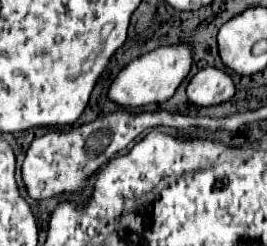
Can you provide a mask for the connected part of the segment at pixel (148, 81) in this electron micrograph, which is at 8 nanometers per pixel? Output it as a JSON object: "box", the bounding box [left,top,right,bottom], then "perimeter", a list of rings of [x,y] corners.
{"box":[108,43,194,107],"perimeter":[[[178,43],[178,45],[166,45],[158,47],[134,61],[130,61],[114,79],[110,85],[108,97],[122,105],[122,107],[142,107],[148,103],[164,103],[174,95],[178,85],[186,79],[192,67],[192,55],[194,47],[190,43]]]}

